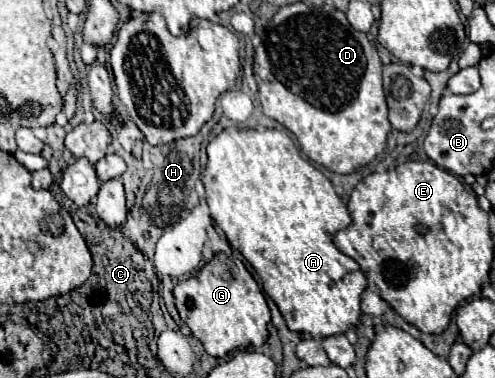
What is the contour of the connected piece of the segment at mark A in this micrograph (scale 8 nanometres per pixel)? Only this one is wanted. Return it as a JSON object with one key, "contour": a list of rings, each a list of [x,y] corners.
{"contour":[[[228,128],[224,132],[220,132],[210,144],[208,144],[208,164],[202,172],[202,182],[206,186],[206,200],[208,200],[208,206],[210,206],[210,214],[214,218],[214,222],[222,228],[222,232],[226,234],[230,246],[234,250],[238,250],[250,264],[252,268],[256,270],[260,282],[262,282],[262,288],[264,292],[276,302],[282,318],[286,320],[288,328],[294,330],[294,332],[300,332],[300,334],[310,334],[312,338],[318,338],[318,340],[324,340],[328,336],[338,336],[338,334],[346,334],[350,328],[356,328],[358,322],[360,322],[360,316],[362,316],[362,294],[366,290],[366,278],[360,270],[360,266],[344,256],[336,246],[334,246],[334,234],[338,230],[344,230],[350,226],[350,214],[348,214],[348,208],[344,206],[344,202],[338,198],[338,194],[334,192],[334,186],[332,182],[316,168],[312,166],[302,154],[300,150],[296,148],[296,144],[292,142],[292,138],[282,132],[282,130],[234,130],[234,128]]]}

